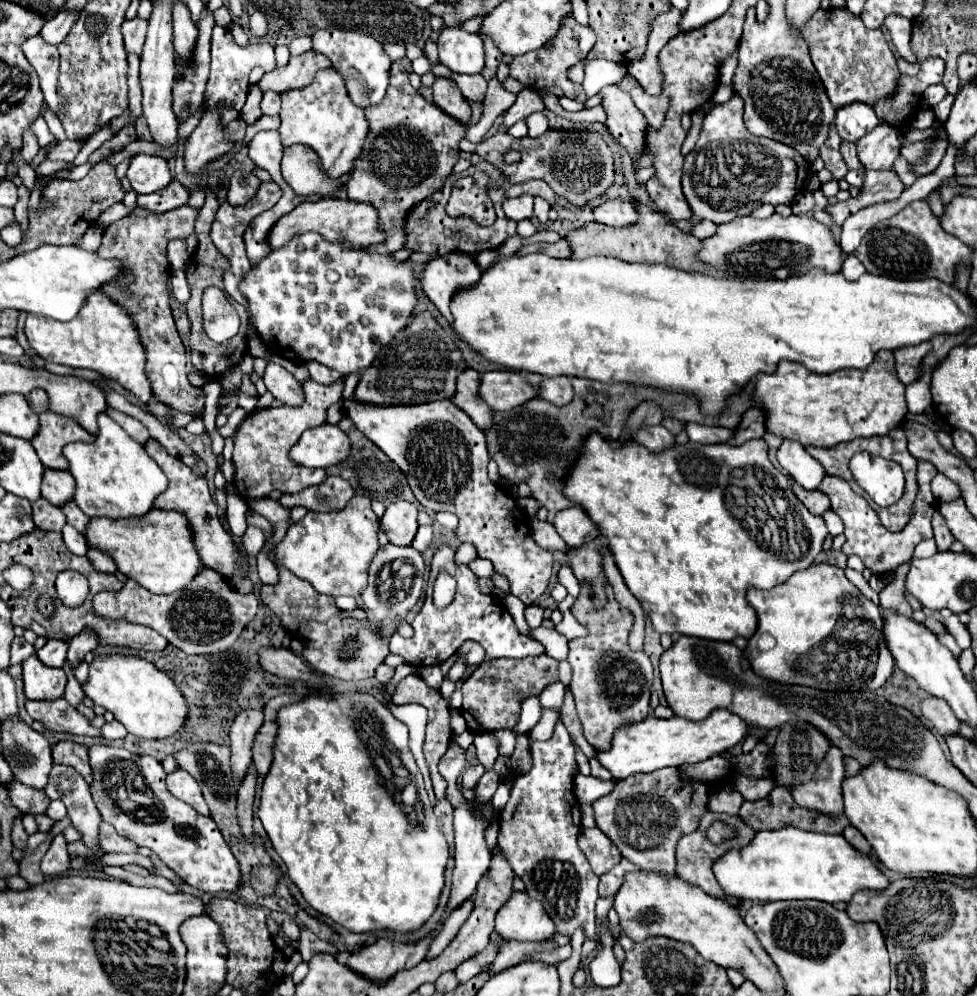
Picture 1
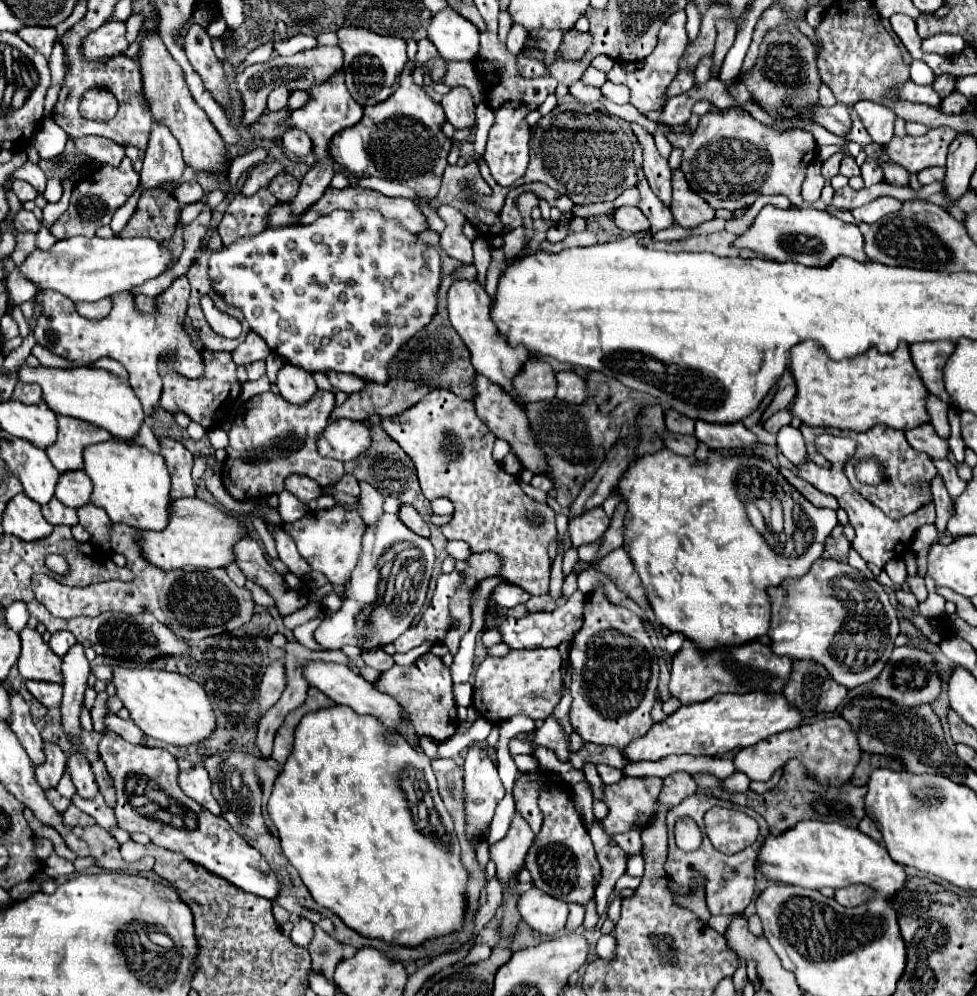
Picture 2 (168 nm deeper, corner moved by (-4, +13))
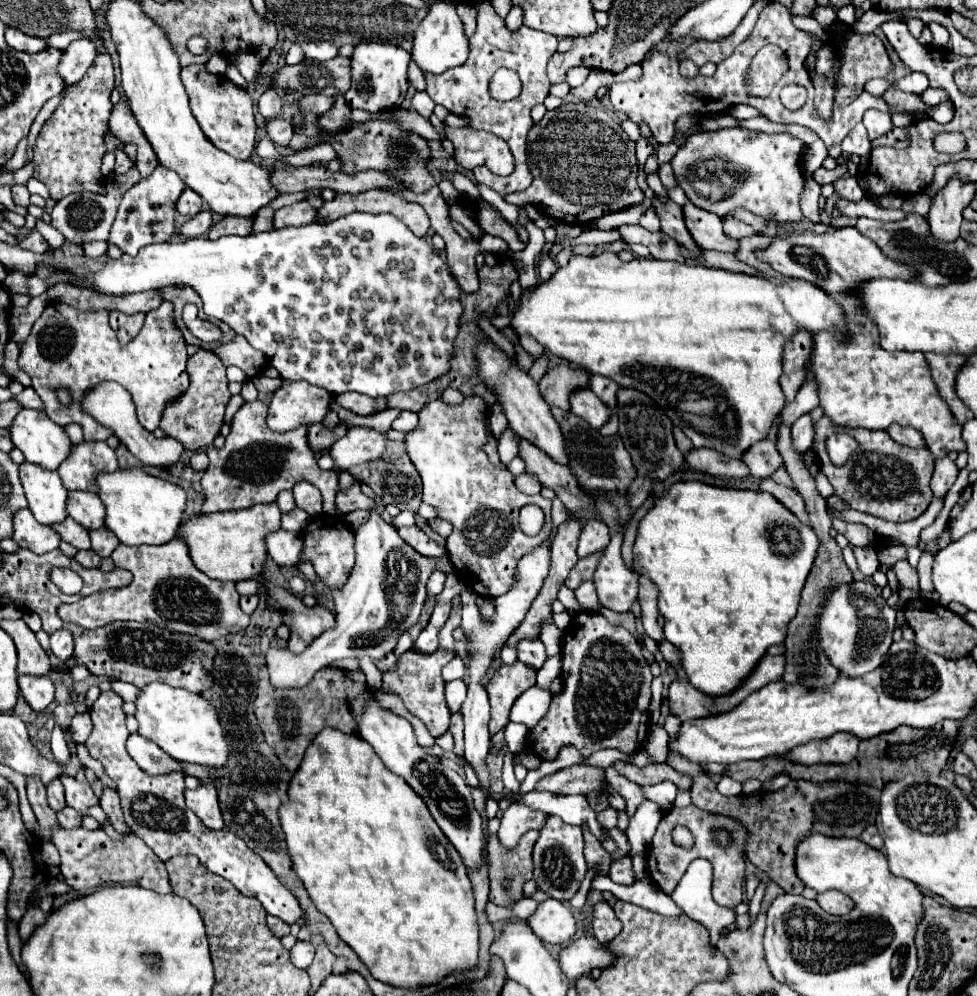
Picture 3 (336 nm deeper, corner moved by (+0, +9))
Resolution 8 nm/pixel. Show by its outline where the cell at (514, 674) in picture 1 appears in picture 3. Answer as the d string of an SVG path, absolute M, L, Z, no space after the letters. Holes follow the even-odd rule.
M521 661L513 665L503 665L495 671L489 685L485 687L491 703L491 723L489 723L491 735L499 733L509 723L511 705L531 685L535 685L535 671Z

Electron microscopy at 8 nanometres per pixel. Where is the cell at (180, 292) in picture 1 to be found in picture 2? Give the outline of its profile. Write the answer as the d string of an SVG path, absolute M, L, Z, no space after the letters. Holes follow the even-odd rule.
M185 275L177 277L173 284L161 295L157 297L158 309L155 313L145 313L145 311L139 311L135 307L135 299L129 291L121 291L117 295L111 297L113 301L113 309L111 313L101 319L101 321L95 321L95 319L87 319L87 317L81 317L75 309L75 305L65 299L63 295L59 293L53 293L53 291L41 291L37 297L35 297L35 303L41 305L41 315L35 323L35 329L33 329L33 335L37 339L39 345L47 347L51 353L57 353L61 357L67 357L67 359L73 359L79 367L81 365L89 365L93 361L97 361L99 357L113 357L117 359L119 363L123 363L123 367L129 371L129 383L133 385L133 391L135 395L141 399L143 403L143 409L145 413L151 413L157 405L159 405L159 395L161 395L161 377L159 377L159 369L157 369L157 363L167 355L175 355L177 357L177 373L185 375L185 377L191 377L191 379L197 379L205 373L205 361L201 357L201 353L191 345L185 329L183 329L183 317L185 317L185 311L187 311L187 303L189 303L189 279Z

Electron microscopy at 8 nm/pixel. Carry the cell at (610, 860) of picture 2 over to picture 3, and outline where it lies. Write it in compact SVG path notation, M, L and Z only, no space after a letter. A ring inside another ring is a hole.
M623 857L623 859L615 861L611 865L609 877L615 883L621 883L621 885L633 885L635 883L635 873L633 873L633 865L631 865L631 857Z

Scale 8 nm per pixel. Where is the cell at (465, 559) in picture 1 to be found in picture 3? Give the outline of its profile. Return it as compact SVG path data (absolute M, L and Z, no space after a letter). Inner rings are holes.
M435 571L427 581L427 599L437 597L443 591L443 583L445 583L445 573Z

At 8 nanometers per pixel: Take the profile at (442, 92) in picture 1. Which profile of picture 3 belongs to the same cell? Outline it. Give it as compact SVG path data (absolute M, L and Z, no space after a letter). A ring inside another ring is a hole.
M445 125L447 139L455 145L455 161L465 169L473 171L475 167L485 165L495 175L511 175L515 169L513 155L509 145L497 135L487 131L477 131L471 127L453 129Z

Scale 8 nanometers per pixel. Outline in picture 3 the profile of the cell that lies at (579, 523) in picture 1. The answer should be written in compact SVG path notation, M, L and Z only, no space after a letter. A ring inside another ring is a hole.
M589 519L587 525L581 529L577 555L579 557L593 555L593 553L603 551L607 545L609 545L609 529L607 529L607 525L603 521L599 521L599 519Z

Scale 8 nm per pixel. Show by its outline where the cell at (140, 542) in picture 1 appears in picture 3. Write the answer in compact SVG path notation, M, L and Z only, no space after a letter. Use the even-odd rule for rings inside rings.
M267 503L239 511L193 515L181 525L179 535L189 543L195 567L207 577L221 581L245 581L263 573L263 565L267 561L265 537L277 529L281 529L281 511L277 503Z

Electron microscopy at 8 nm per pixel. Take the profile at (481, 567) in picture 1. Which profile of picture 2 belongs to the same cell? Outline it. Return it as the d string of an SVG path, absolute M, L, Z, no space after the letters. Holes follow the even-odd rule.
M449 541L447 543L447 553L455 559L469 559L473 555L473 551L469 551L467 543L461 543L461 541Z

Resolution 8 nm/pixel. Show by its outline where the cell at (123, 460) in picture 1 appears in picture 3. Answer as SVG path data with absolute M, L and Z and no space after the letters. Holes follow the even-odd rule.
M141 467L127 471L119 469L109 475L101 473L97 477L97 485L99 485L99 497L107 507L105 527L111 529L121 543L129 547L165 545L177 535L187 505L187 495L181 487L151 477Z

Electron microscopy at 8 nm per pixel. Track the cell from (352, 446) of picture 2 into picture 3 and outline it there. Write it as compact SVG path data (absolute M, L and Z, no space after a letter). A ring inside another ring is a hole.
M353 427L345 437L331 445L331 457L339 469L349 469L371 459L379 459L385 453L385 433L365 427Z

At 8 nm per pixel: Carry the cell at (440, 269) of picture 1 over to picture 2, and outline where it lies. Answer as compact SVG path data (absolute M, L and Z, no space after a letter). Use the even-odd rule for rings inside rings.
M455 279L447 293L447 309L449 309L451 325L459 333L463 343L467 345L475 371L483 373L493 383L499 383L517 401L517 395L511 387L511 379L521 369L521 365L527 361L529 353L525 351L525 347L509 347L505 343L505 339L501 339L501 335L497 335L497 327L493 325L493 321L489 317L489 303L491 303L491 297L487 295L485 287L479 281Z

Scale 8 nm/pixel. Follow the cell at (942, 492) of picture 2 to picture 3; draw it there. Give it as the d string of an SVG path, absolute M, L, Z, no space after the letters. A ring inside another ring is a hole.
M941 457L941 459L935 459L935 473L933 473L933 479L931 479L931 491L935 497L945 497L947 491L951 489L951 485L955 483L957 479L957 465L955 461L951 461L949 457Z

